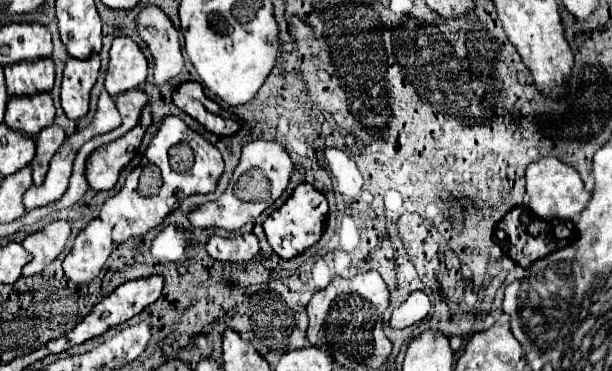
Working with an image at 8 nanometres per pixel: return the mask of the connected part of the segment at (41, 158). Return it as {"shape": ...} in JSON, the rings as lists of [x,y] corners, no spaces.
{"shape":[[[53,124],[53,128],[45,128],[37,134],[37,140],[35,140],[37,154],[31,164],[35,184],[41,184],[45,180],[45,174],[49,170],[49,162],[51,162],[53,154],[59,150],[59,146],[63,144],[63,140],[65,140],[65,132],[57,124]]]}

